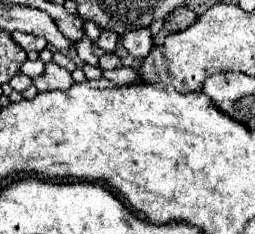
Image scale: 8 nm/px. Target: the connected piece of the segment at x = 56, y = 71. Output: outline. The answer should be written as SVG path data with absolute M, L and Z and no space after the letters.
M47 63L43 75L33 77L33 85L39 91L51 91L51 89L63 89L63 91L67 91L67 87L71 87L71 83L73 83L71 73L61 69L55 63Z

